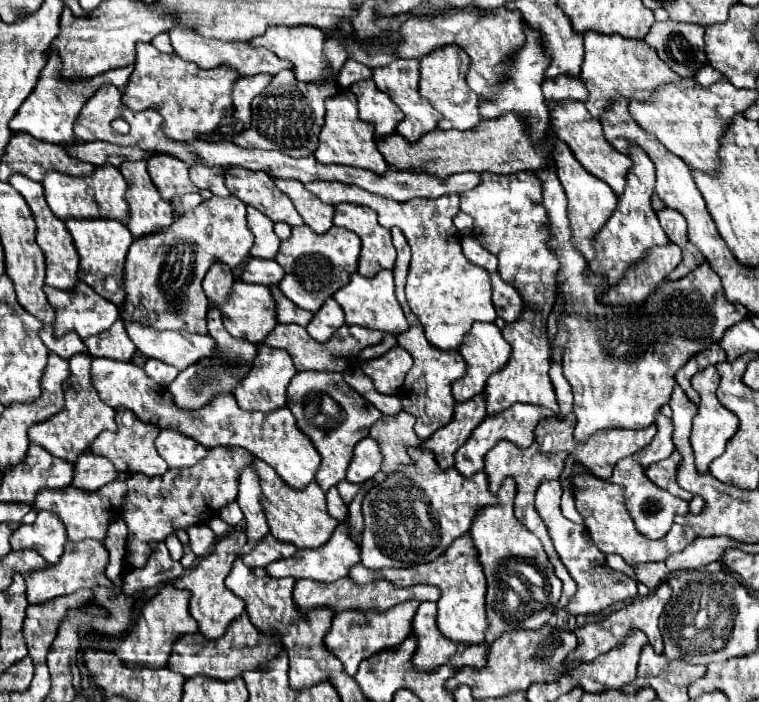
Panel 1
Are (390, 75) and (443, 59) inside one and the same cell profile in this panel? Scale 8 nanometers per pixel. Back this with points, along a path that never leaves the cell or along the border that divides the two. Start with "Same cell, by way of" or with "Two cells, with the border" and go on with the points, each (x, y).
Two cells, with the border (419, 59), (420, 96), (426, 98), (443, 116), (442, 120), (438, 122), (437, 129)

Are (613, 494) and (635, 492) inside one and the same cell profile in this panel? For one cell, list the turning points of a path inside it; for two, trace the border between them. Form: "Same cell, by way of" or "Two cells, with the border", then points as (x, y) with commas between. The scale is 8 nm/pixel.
Two cells, with the border (608, 481), (624, 487), (628, 512), (630, 512), (633, 523), (635, 523), (640, 534), (643, 534), (646, 538), (652, 540), (663, 538), (674, 524)

